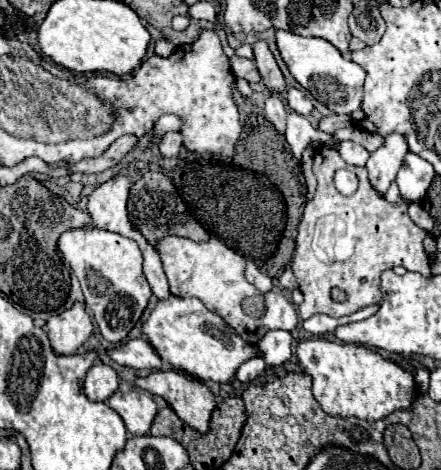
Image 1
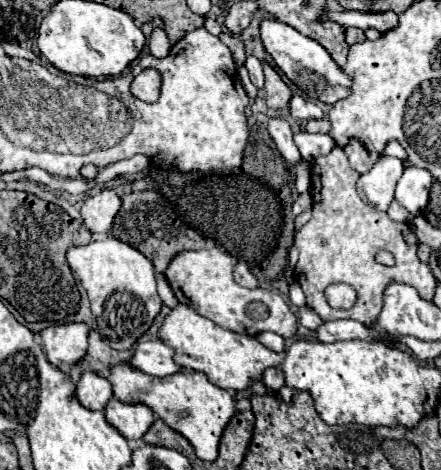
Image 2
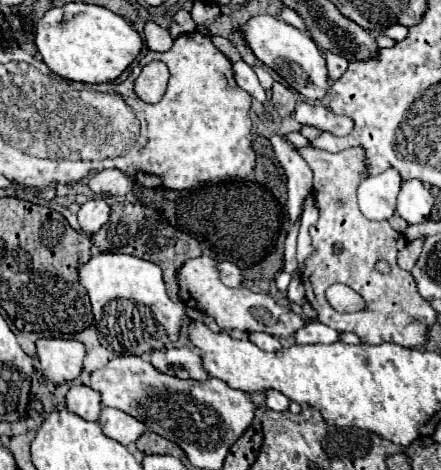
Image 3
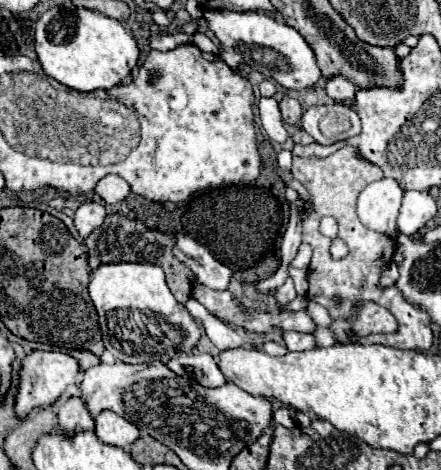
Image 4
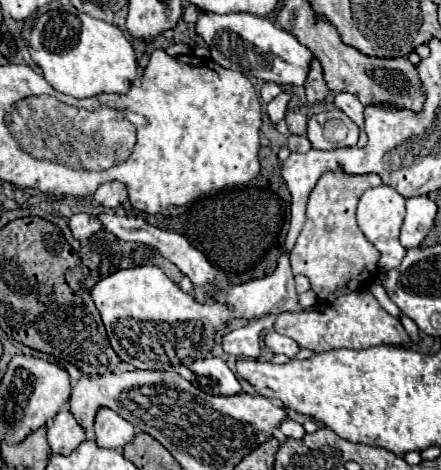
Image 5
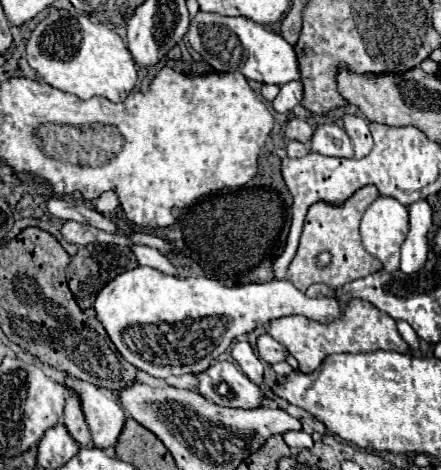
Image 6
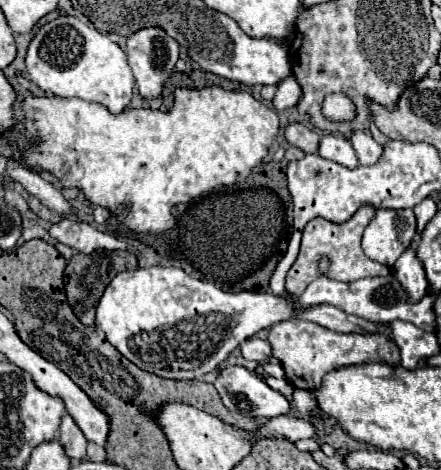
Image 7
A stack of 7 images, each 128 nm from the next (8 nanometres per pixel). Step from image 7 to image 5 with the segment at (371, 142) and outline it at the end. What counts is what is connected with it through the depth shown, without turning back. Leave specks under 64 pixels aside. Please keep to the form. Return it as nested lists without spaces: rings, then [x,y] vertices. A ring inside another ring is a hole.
[[[340,92],[336,94],[334,98],[334,104],[360,128],[360,138],[358,138],[358,146],[366,146],[368,138],[366,138],[366,132],[364,132],[364,106],[356,100],[356,96],[348,94],[348,92]]]

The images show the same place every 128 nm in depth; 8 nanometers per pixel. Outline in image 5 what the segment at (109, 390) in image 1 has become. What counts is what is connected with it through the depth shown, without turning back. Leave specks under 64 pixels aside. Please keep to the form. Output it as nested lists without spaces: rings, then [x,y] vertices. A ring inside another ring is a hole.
[[[62,408],[48,424],[48,446],[52,454],[70,454],[86,440],[84,430],[76,424],[68,408]]]

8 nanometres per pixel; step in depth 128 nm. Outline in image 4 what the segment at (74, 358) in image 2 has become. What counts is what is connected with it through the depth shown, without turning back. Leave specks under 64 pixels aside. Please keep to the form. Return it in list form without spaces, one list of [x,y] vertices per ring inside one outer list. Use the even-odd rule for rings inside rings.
[[[34,350],[22,360],[22,368],[20,368],[18,376],[20,378],[18,378],[18,394],[14,400],[14,414],[20,418],[26,418],[36,408],[44,408],[44,406],[50,406],[56,400],[60,400],[66,386],[74,384],[78,380],[78,362],[64,352]]]

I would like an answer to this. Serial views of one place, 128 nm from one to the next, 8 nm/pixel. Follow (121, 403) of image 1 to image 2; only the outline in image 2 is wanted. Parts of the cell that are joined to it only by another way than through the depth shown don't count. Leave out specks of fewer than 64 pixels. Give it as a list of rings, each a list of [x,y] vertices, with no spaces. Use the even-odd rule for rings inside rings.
[[[116,398],[106,404],[104,414],[106,422],[116,428],[126,440],[142,438],[154,422],[150,408],[144,408],[142,404],[120,404]]]

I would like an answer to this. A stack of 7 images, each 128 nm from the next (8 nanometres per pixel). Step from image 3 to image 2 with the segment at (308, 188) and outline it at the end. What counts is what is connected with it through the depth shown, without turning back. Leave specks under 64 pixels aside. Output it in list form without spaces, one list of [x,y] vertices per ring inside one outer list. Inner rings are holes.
[[[270,118],[270,122],[268,122],[268,132],[270,132],[276,148],[280,150],[282,158],[284,158],[288,164],[296,166],[298,162],[306,162],[306,160],[300,156],[296,144],[294,144],[294,140],[292,140],[290,124],[288,124],[284,118]]]

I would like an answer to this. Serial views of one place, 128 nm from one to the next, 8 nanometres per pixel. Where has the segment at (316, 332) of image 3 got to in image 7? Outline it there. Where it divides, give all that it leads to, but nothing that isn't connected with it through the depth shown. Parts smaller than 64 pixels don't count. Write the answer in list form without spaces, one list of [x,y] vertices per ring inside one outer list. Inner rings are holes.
[[[248,338],[242,346],[240,346],[240,352],[242,352],[242,358],[244,360],[254,360],[254,362],[268,362],[270,360],[270,344],[262,338]]]

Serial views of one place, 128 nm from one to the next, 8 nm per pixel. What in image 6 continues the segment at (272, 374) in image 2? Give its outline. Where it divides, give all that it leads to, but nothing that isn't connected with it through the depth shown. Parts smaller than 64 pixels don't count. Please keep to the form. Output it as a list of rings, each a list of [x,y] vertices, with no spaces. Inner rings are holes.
[[[286,432],[284,434],[284,442],[294,448],[294,450],[304,450],[304,448],[312,448],[312,436],[306,432]]]

